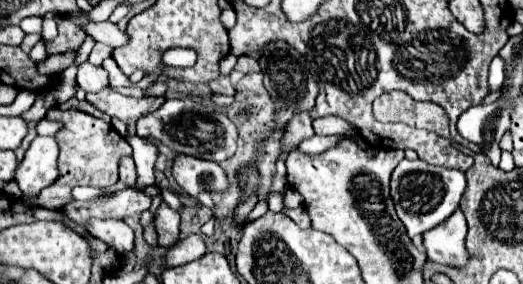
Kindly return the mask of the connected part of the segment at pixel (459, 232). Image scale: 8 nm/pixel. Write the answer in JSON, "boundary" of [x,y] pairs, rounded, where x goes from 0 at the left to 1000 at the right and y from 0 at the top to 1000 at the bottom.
{"boundary":[[[872,739],[849,789],[811,817],[815,894],[834,930],[883,944],[895,923],[891,880],[891,775],[883,739]]]}

